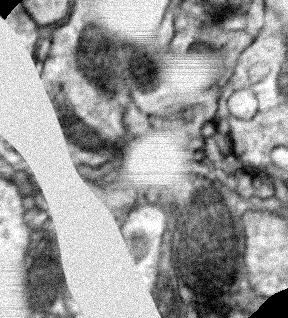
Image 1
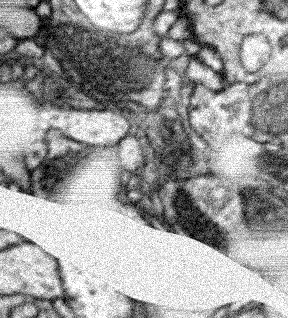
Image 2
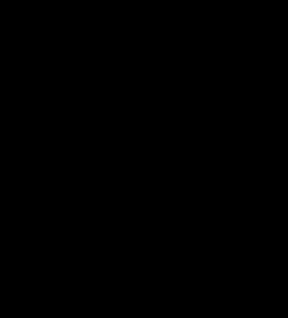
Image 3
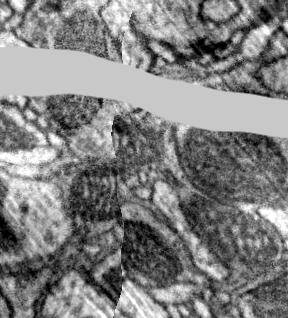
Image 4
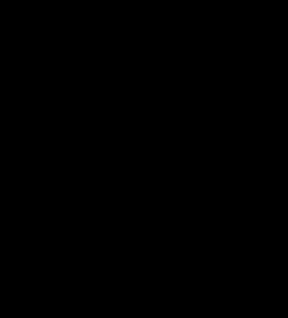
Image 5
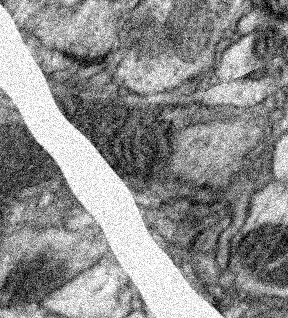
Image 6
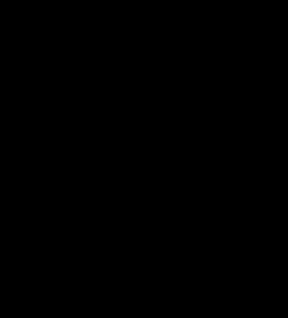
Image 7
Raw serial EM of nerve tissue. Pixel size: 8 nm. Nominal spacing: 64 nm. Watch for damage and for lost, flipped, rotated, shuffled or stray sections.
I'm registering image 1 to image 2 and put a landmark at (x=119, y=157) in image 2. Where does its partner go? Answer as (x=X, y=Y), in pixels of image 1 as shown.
(x=119, y=208)

